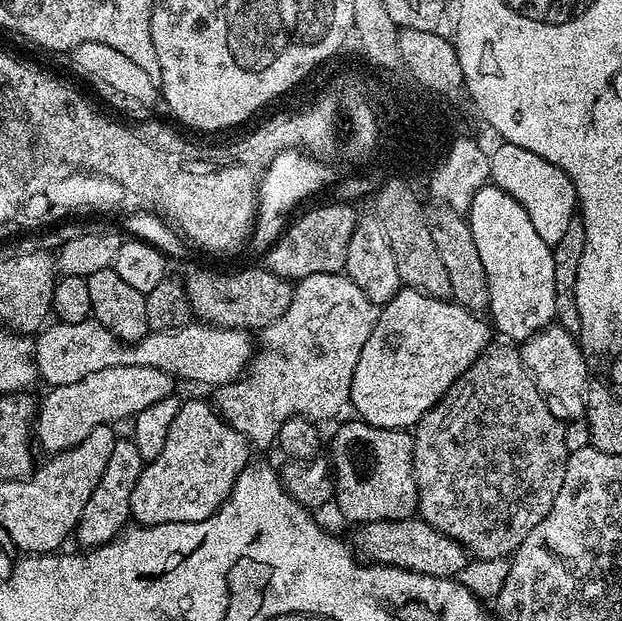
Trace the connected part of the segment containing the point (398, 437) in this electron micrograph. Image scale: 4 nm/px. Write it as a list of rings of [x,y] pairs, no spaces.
[[[351,418],[336,432],[336,441],[332,444],[332,456],[330,455],[330,471],[334,477],[334,504],[340,507],[340,512],[348,520],[353,520],[353,525],[373,524],[383,520],[411,520],[417,515],[418,501],[416,499],[416,479],[412,469],[412,438],[413,433],[398,428],[375,428],[372,424],[366,424],[359,418]]]

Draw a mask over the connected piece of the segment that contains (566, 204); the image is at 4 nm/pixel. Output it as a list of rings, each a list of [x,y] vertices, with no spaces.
[[[503,142],[497,143],[496,149],[491,149],[490,162],[491,183],[497,188],[506,190],[530,214],[530,222],[534,222],[534,230],[538,230],[542,242],[555,246],[562,239],[562,234],[570,226],[577,215],[576,191],[558,166],[546,162],[546,158],[538,158],[538,154],[530,154],[530,150],[522,150],[522,146],[514,146]]]

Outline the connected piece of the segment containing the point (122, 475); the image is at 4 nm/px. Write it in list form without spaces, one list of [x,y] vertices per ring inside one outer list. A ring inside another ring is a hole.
[[[117,439],[114,446],[114,454],[110,454],[110,458],[106,462],[106,470],[102,470],[102,478],[98,482],[94,494],[90,494],[90,502],[86,502],[86,506],[82,510],[82,518],[76,524],[74,540],[80,543],[77,545],[83,546],[88,550],[100,548],[103,544],[109,544],[111,540],[115,540],[120,535],[122,529],[129,523],[132,515],[130,510],[130,494],[134,490],[134,486],[138,486],[138,478],[142,474],[145,463],[142,454],[138,454],[138,446],[134,446],[132,439]]]

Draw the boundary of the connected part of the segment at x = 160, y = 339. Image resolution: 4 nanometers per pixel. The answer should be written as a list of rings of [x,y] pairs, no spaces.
[[[89,318],[69,324],[49,323],[35,337],[34,359],[39,379],[45,380],[48,386],[82,382],[82,378],[110,366],[154,366],[158,370],[169,372],[173,378],[180,379],[181,376],[182,379],[193,380],[196,384],[219,386],[231,384],[244,375],[254,355],[251,338],[253,340],[242,329],[189,322],[186,327],[177,328],[174,332],[149,331],[136,344],[125,344],[124,341],[117,340],[113,332],[106,330],[106,326]]]

